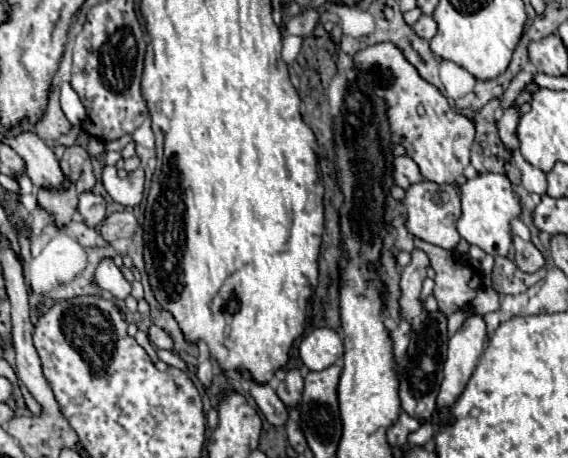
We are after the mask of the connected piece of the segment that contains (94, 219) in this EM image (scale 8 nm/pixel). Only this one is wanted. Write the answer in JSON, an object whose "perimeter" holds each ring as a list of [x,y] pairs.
{"perimeter":[[[83,192],[83,196],[79,196],[79,208],[77,212],[83,216],[83,222],[89,228],[97,228],[107,214],[107,204],[103,200],[103,196],[95,194],[95,192]]]}

